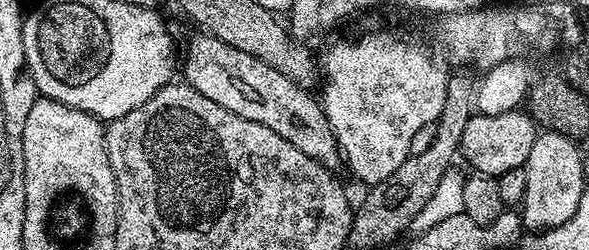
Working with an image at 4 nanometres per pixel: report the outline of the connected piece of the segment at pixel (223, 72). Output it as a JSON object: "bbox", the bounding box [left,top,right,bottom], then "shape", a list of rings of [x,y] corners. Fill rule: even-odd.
{"bbox":[180,33,339,169],"shape":[[[198,33],[198,36],[186,47],[186,64],[183,67],[181,64],[180,71],[181,74],[182,71],[186,74],[183,75],[185,82],[195,87],[200,93],[204,93],[204,97],[208,97],[208,101],[216,101],[216,105],[224,105],[224,109],[228,109],[248,121],[268,125],[268,129],[272,129],[272,133],[280,133],[280,137],[284,137],[284,141],[296,145],[296,149],[300,149],[300,153],[308,153],[308,157],[312,157],[323,167],[334,169],[337,168],[336,165],[339,166],[338,142],[328,125],[326,115],[322,112],[319,100],[315,96],[313,99],[310,96],[311,92],[301,83],[294,83],[284,73],[272,69],[272,65],[264,65],[264,61],[252,57],[252,53],[240,53],[240,49],[232,49],[232,45],[220,41],[214,35]]]}

